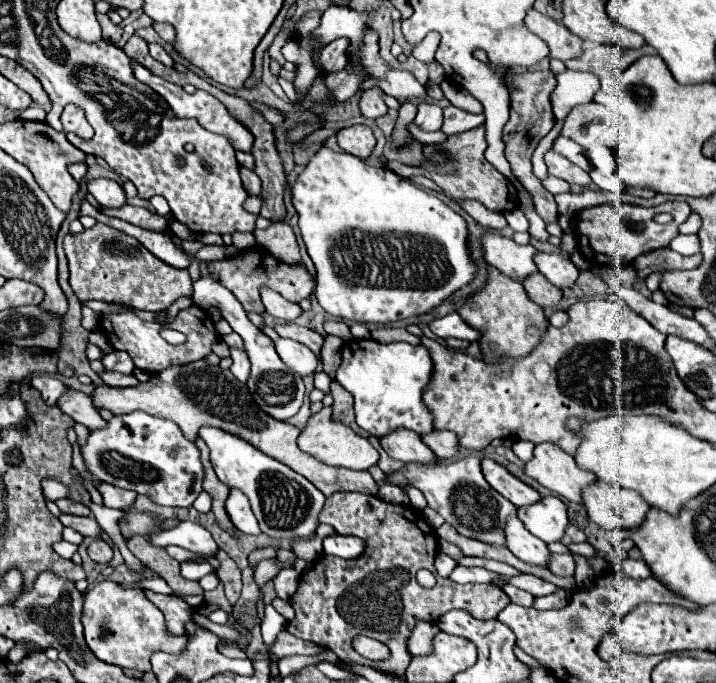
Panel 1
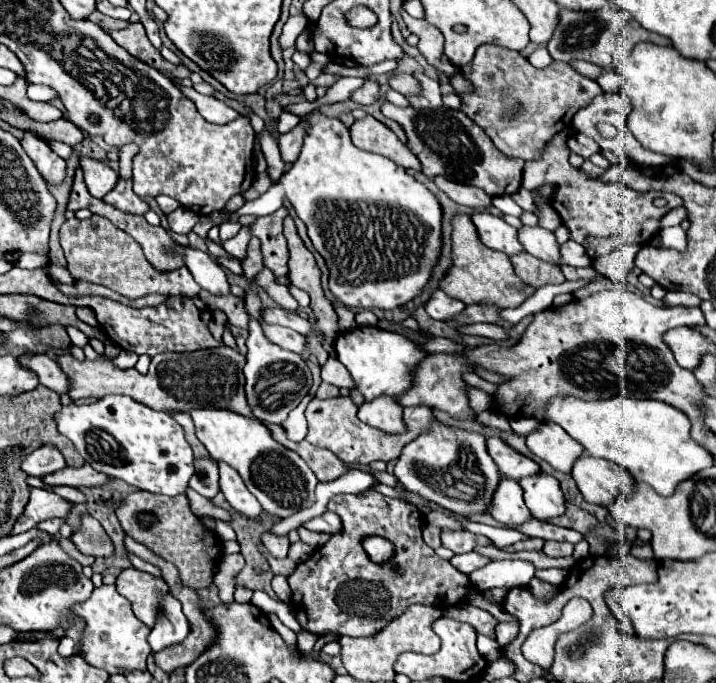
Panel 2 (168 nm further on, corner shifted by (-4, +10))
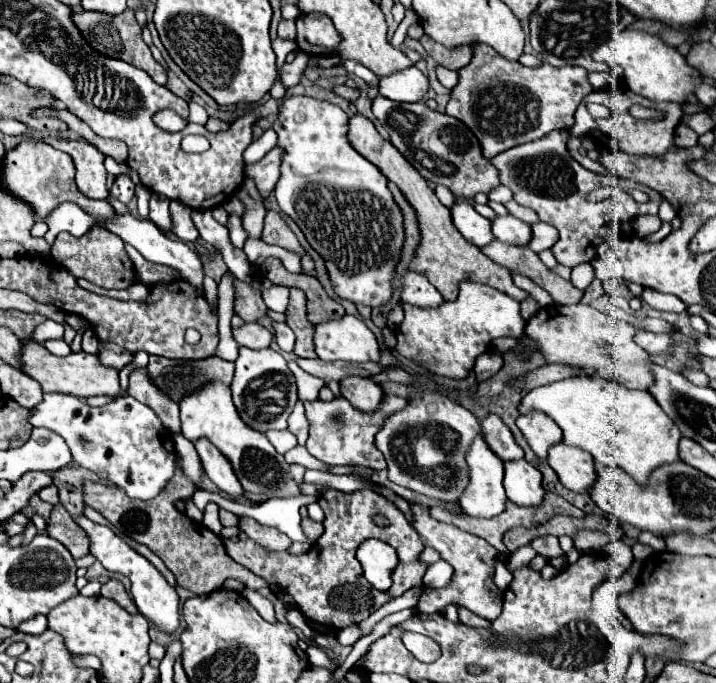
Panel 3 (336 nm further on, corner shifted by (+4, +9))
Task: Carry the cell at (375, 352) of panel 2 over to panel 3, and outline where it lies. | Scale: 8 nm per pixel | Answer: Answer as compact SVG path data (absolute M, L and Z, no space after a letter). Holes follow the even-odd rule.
M353 315L315 325L313 341L323 361L379 361L379 343L373 331Z

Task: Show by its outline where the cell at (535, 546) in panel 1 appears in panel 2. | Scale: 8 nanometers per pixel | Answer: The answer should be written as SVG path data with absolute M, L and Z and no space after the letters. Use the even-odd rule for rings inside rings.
M501 478L501 486L493 496L493 506L489 512L499 524L507 528L515 528L531 520L531 514L523 502L523 492L519 482L505 478Z

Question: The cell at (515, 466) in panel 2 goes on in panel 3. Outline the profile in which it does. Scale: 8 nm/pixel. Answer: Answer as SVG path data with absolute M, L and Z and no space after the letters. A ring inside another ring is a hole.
M487 415L481 421L481 429L485 435L485 441L489 441L489 447L493 449L493 453L503 459L523 459L523 449L515 443L513 433L509 431L509 427L501 421L499 415Z

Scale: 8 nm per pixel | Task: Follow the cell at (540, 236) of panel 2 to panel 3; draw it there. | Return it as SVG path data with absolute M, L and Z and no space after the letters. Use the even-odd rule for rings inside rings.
M497 215L491 219L491 231L495 239L511 243L511 245L527 245L529 241L529 225L513 215Z

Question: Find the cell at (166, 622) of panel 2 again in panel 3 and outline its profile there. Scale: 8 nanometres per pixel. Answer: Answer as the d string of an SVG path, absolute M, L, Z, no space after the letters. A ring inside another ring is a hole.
M83 515L73 517L73 521L89 535L89 541L91 541L89 551L91 551L91 555L95 555L107 571L115 571L115 573L121 573L121 575L129 577L129 581L131 581L131 595L133 595L135 605L139 607L139 611L149 621L153 621L161 631L167 631L167 633L175 631L179 627L179 597L177 597L175 589L165 581L165 577L145 557L141 557L121 537L117 537L109 527L97 525L97 523L89 521Z

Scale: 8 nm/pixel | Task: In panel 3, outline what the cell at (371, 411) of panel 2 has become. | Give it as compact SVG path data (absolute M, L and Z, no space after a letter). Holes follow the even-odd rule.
M345 377L339 387L341 395L361 411L375 411L381 405L383 389L371 377Z

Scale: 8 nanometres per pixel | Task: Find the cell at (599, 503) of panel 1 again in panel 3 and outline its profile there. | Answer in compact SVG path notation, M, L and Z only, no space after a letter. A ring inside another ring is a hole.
M557 443L549 447L547 463L557 473L559 481L571 491L585 493L593 485L595 461L583 449L571 447L567 443Z

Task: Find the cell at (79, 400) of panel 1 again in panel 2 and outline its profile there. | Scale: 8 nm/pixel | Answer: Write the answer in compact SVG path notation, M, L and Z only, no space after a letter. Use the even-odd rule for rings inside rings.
M37 354L37 356L21 356L19 358L25 366L29 366L31 370L37 370L37 376L41 378L41 384L47 386L49 390L57 392L57 394L69 394L71 388L71 380L69 376L61 370L61 366L51 360L47 354Z

